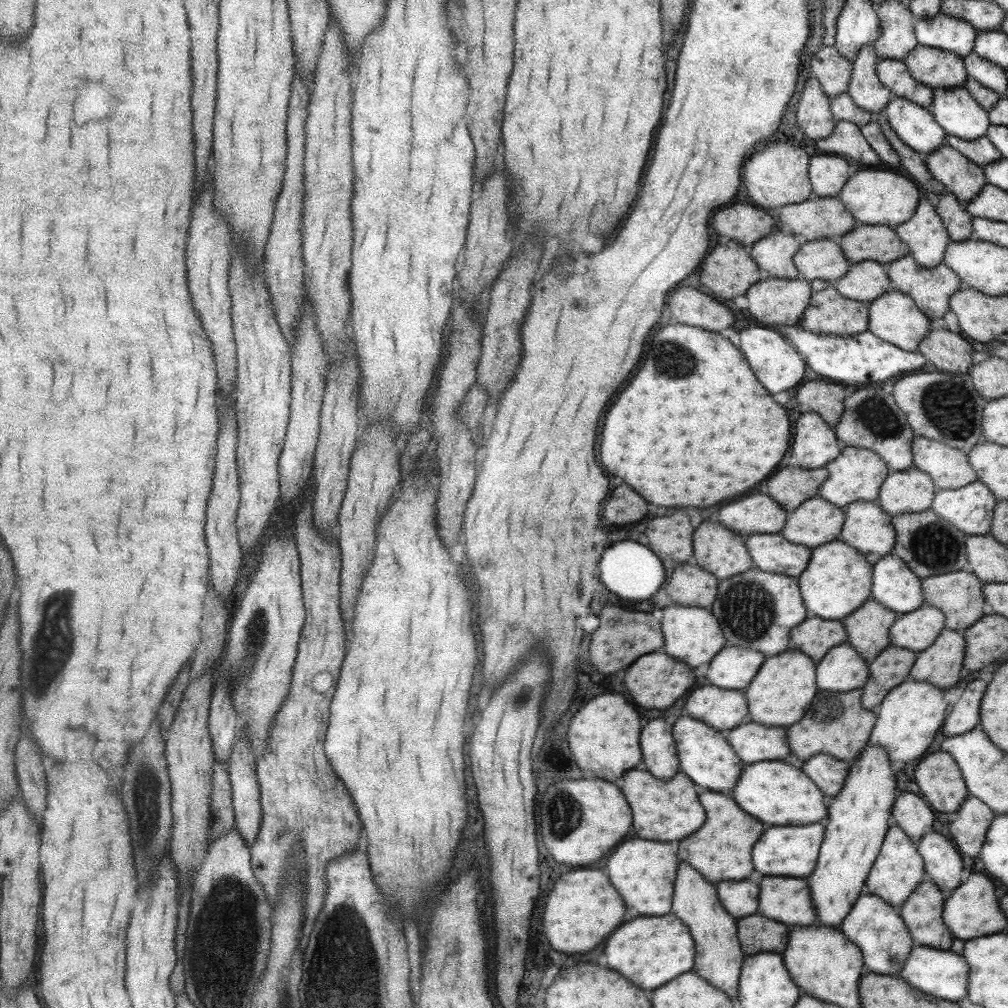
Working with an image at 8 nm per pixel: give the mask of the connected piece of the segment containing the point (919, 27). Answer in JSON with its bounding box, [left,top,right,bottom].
[913,12,976,58]

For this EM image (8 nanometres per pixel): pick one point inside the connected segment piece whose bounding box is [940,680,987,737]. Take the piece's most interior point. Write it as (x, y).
(964, 714)

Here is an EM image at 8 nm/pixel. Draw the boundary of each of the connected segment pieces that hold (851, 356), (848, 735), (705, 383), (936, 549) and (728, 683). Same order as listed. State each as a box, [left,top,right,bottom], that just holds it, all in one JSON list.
[[771,324,926,384],[785,689,876,761],[599,324,791,508],[890,508,968,579],[708,646,765,690]]

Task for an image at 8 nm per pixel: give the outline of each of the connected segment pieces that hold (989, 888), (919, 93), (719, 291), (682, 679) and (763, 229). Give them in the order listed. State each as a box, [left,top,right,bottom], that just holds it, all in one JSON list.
[[943,874,1007,940],[876,59,934,109],[699,242,763,298],[625,652,693,708],[713,202,773,246]]

